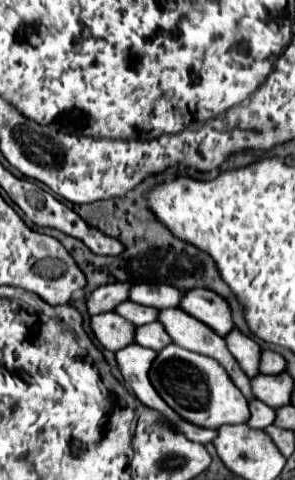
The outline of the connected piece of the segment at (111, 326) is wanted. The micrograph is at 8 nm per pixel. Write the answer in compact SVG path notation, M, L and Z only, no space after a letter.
M105 312L105 314L93 316L91 328L93 328L97 340L107 350L113 350L113 352L117 352L133 342L135 326L131 322L125 322L125 318L121 318L115 312Z

